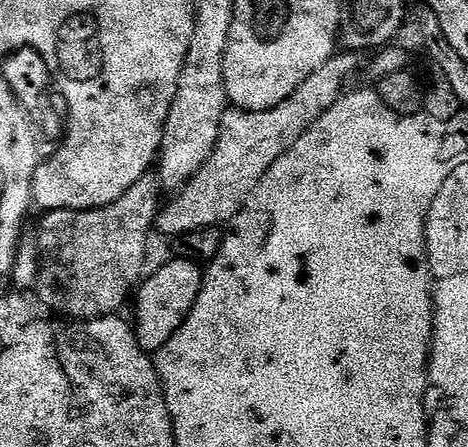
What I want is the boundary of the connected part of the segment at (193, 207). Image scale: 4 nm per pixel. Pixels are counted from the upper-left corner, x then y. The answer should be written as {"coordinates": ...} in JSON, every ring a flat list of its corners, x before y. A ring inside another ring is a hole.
{"coordinates":[[339,52,329,59,313,76,306,78,281,104,271,110,253,112,229,108,221,116,221,128,217,144,205,160,205,164,192,176,190,182,174,195,171,203,159,211,157,230,170,236,188,234,201,228,226,227,247,203,247,197,257,188,257,184,273,168,273,164,315,121,330,108,344,93,347,81,355,70,356,55]]}

